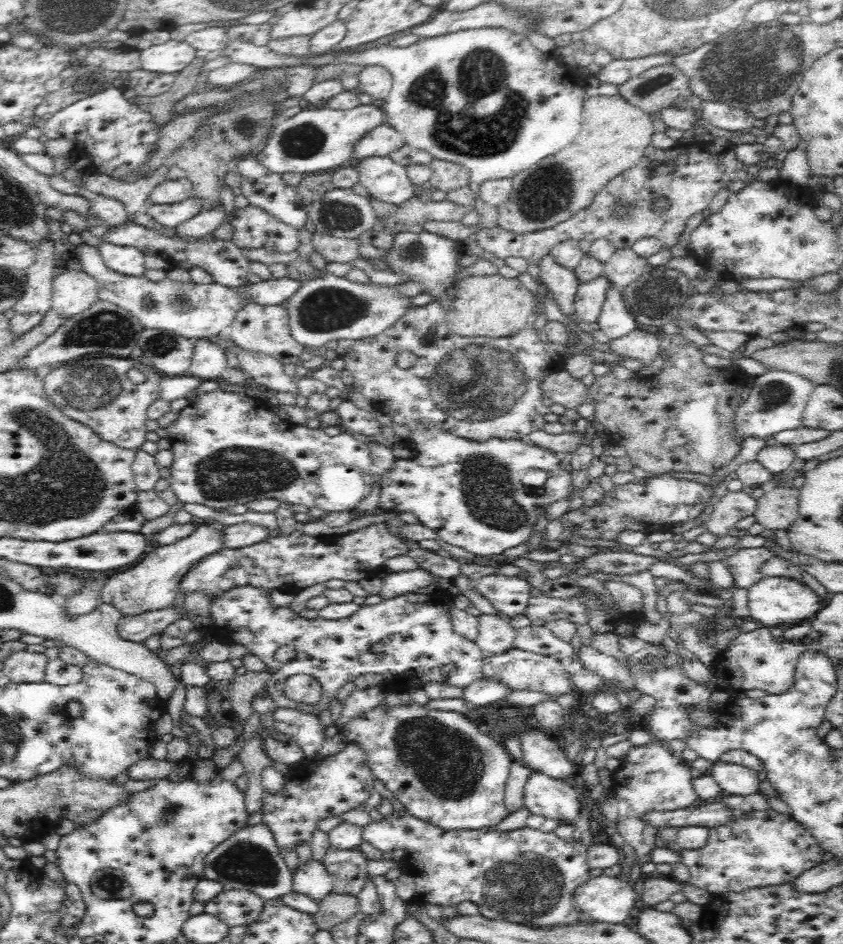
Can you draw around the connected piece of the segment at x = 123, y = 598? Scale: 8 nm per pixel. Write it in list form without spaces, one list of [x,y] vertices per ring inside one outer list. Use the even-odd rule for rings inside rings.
[[[219,524],[202,525],[187,538],[168,546],[159,546],[148,553],[128,572],[112,576],[104,582],[100,598],[102,603],[112,605],[120,611],[121,617],[138,616],[155,610],[162,610],[173,604],[179,584],[188,571],[208,554],[222,549],[221,529]]]

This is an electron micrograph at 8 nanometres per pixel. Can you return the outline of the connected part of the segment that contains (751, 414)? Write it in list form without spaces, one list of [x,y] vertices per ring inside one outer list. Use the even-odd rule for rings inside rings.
[[[767,370],[755,377],[750,398],[746,404],[738,405],[731,424],[738,436],[756,436],[756,438],[773,437],[781,430],[790,430],[801,425],[802,413],[808,403],[815,385],[807,378],[784,370]]]

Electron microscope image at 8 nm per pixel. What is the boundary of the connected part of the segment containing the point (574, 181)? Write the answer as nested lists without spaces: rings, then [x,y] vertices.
[[[590,95],[583,104],[583,120],[580,132],[570,143],[568,148],[563,148],[544,158],[528,170],[523,170],[511,178],[512,190],[508,200],[494,206],[497,211],[497,224],[500,229],[506,229],[516,234],[526,234],[552,228],[568,220],[573,214],[588,208],[595,201],[595,196],[619,174],[636,166],[645,150],[650,146],[650,136],[654,134],[650,115],[642,109],[630,104],[622,95]]]

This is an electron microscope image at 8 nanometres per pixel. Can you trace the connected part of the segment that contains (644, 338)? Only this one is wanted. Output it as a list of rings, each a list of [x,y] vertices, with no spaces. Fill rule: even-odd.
[[[638,327],[633,332],[609,340],[607,347],[622,357],[638,358],[649,365],[658,352],[660,335],[657,330]]]

